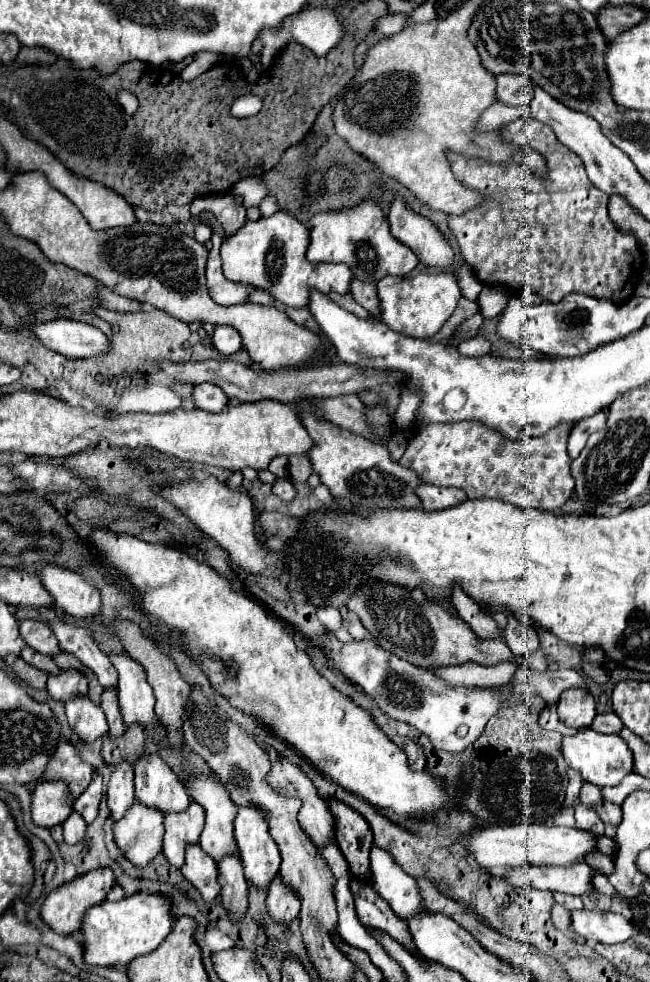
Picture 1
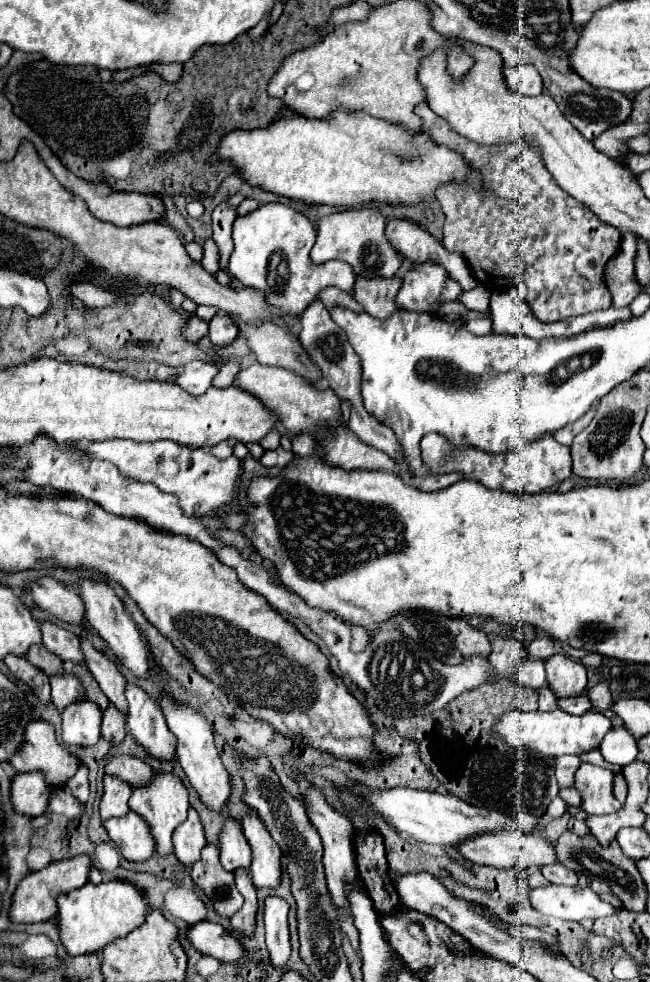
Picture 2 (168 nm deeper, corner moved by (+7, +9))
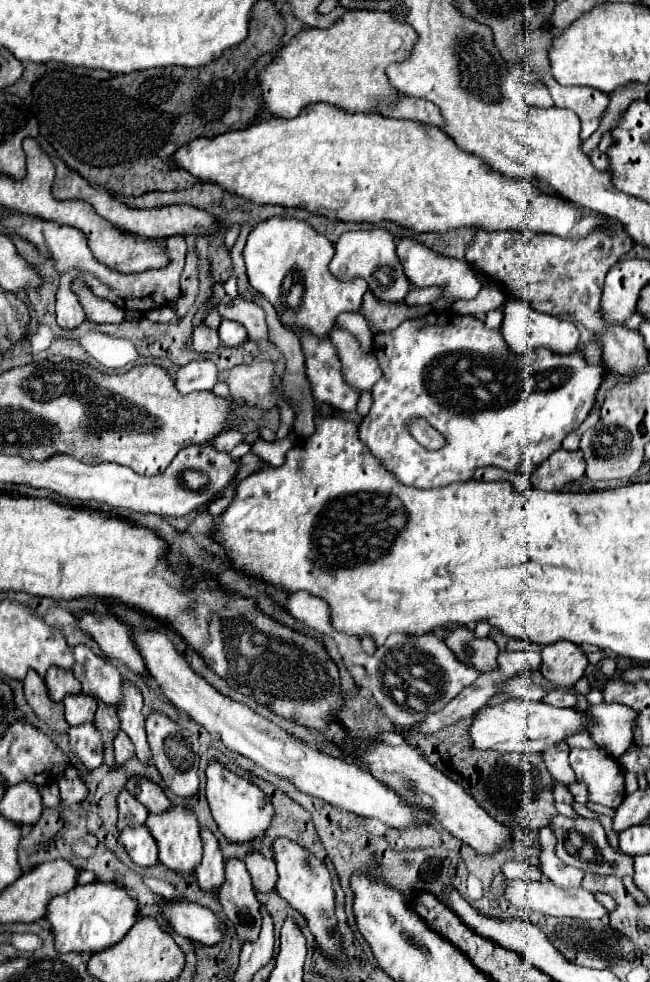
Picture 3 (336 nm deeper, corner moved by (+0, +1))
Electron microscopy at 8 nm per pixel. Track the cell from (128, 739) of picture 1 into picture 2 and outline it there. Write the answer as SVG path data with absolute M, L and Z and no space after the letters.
M114 756L106 764L106 774L116 776L122 782L128 782L132 788L146 786L154 778L152 768L146 762L142 762L142 760L134 758L134 756Z

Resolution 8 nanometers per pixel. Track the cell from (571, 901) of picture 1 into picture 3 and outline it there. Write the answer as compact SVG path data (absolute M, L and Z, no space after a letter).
M545 826L539 832L541 840L541 872L545 878L549 878L553 884L559 888L579 888L583 880L583 872L577 868L565 866L557 856L555 856L555 830L551 826Z

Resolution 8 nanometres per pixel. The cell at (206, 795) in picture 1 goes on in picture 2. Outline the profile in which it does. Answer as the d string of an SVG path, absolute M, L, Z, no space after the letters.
M228 820L222 834L220 834L220 862L228 872L236 872L236 868L250 868L252 850L248 840L242 836L240 824Z

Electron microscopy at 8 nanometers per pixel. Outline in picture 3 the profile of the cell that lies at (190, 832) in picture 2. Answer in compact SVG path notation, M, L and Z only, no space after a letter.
M201 828L201 840L203 840L203 858L195 866L195 876L197 876L199 886L203 890L211 892L217 886L221 886L225 880L225 876L223 876L225 860L219 850L217 838L213 836L213 832L209 828Z

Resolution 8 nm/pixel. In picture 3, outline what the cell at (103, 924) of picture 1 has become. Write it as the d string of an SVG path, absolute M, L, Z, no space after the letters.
M105 882L75 886L65 896L53 898L47 908L47 920L53 926L57 952L61 954L69 952L95 954L107 950L115 946L131 930L131 926L137 922L137 916L139 916L137 900L129 896L123 886Z

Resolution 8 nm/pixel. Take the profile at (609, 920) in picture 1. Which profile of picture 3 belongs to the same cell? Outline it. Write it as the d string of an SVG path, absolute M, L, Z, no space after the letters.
M513 880L507 882L505 888L505 898L519 906L521 910L533 910L533 912L541 912L545 916L565 916L565 918L579 918L579 920L595 920L595 918L605 918L609 912L595 900L595 896L583 888L571 888L571 890L563 890L559 886L555 886L551 880L541 880L541 882L533 882L533 880Z

